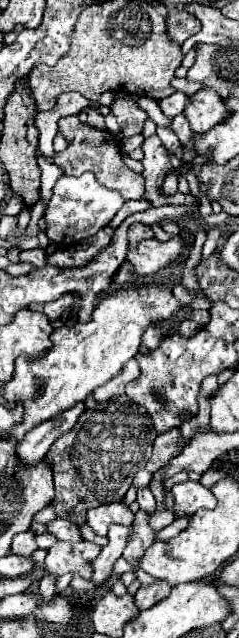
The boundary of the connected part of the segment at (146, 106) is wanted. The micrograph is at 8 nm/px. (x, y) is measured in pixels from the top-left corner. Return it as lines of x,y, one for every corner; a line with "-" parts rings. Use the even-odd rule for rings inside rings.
141,96
137,101
138,105
148,114
158,126
170,127
172,119
166,117
159,105
154,99
150,97

